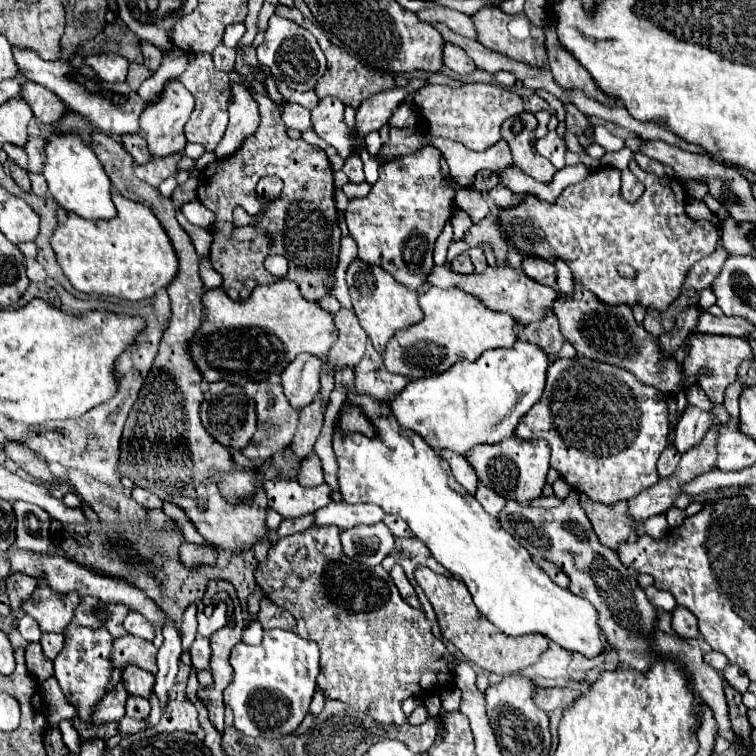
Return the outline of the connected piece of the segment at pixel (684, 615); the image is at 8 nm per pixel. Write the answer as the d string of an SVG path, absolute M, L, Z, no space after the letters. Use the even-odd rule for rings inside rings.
M676 606L672 610L672 628L682 638L698 638L696 616L690 610L682 608L682 606Z

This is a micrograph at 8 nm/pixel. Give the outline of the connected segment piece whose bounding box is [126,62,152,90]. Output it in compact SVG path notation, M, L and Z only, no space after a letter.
M130 64L130 68L128 68L128 78L126 78L126 82L128 82L128 86L130 88L134 88L134 90L138 90L140 88L140 84L148 78L148 76L152 76L150 72L146 72L146 68L142 66L142 64Z

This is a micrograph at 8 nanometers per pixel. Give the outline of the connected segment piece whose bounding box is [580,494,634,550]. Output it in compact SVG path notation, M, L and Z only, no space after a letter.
M580 494L580 506L592 522L592 528L602 544L616 550L620 542L624 542L634 528L630 516L626 516L626 504L616 504L614 508L606 508L604 504L594 504L588 496Z

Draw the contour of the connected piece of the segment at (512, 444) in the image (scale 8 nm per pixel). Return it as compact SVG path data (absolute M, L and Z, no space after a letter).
M510 436L510 440L502 440L502 444L472 448L470 454L466 454L466 460L472 464L480 482L494 488L494 492L498 492L502 498L516 500L520 504L530 504L542 494L542 488L546 484L546 472L550 468L548 458L550 446L546 444L546 440L526 444L516 436Z

